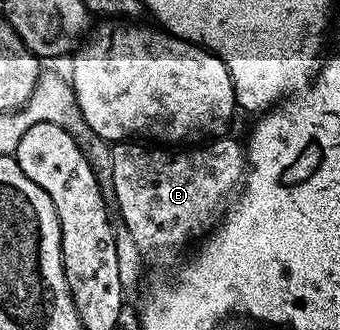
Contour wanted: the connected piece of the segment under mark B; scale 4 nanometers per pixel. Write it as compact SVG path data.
M232 135L215 138L199 147L181 148L184 149L181 153L171 153L168 149L171 148L153 147L132 139L118 141L111 146L110 193L116 196L116 205L120 208L119 220L124 221L140 252L149 258L168 257L175 249L182 248L191 237L198 236L203 229L211 230L225 208L224 200L232 192L237 192L238 186L246 177L246 149Z

